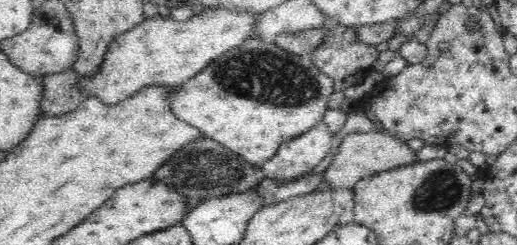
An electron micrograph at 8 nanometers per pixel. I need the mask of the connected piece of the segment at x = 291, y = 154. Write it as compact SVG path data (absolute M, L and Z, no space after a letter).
M322 119L304 135L282 143L274 157L264 163L261 171L265 177L274 179L303 176L328 155L334 136Z

